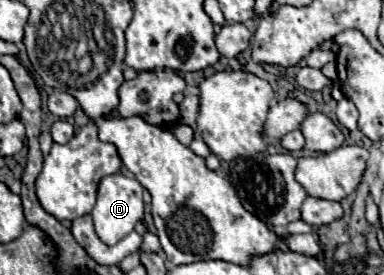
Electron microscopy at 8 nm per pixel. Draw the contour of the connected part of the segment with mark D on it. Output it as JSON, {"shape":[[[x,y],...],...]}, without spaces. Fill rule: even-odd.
{"shape":[[[124,173],[106,175],[106,177],[100,181],[96,207],[92,209],[92,219],[94,219],[96,233],[100,235],[100,239],[102,239],[104,243],[116,245],[124,235],[128,235],[128,231],[132,231],[132,227],[134,227],[138,221],[142,221],[142,217],[144,217],[142,191],[144,191],[144,187],[142,187],[136,179],[126,177]]]}

